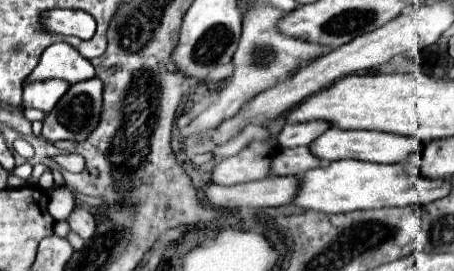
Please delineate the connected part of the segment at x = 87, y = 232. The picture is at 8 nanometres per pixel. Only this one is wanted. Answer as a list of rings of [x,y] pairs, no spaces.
[[[75,207],[73,213],[67,217],[67,223],[83,239],[89,239],[93,235],[93,231],[95,231],[95,219],[85,207]]]

